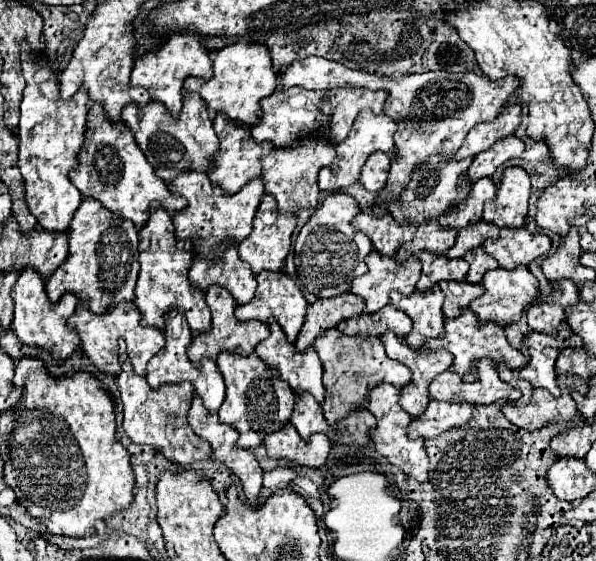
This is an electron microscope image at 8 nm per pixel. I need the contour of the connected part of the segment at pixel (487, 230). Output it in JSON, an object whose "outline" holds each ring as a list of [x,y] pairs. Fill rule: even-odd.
{"outline":[[[484,220],[476,222],[476,224],[468,224],[464,226],[462,230],[458,230],[458,236],[456,236],[456,244],[446,252],[448,258],[460,258],[464,256],[468,250],[476,248],[476,246],[482,246],[484,240],[488,238],[494,238],[498,234],[498,228],[492,226],[492,224],[484,224]]]}

